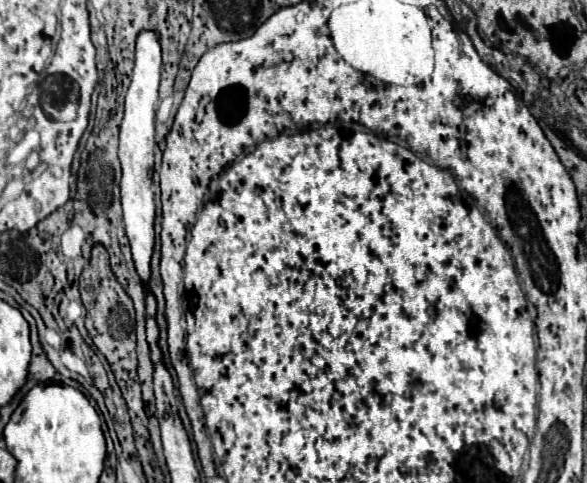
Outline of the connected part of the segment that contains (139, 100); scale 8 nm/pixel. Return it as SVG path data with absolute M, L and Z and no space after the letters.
M141 30L135 40L135 68L131 76L131 86L125 96L125 116L119 129L119 160L123 166L120 195L123 204L125 232L129 236L133 260L137 274L143 282L149 278L149 262L153 252L153 218L155 204L151 192L151 170L153 170L153 148L155 140L155 112L159 100L159 80L161 80L161 40L155 30Z

